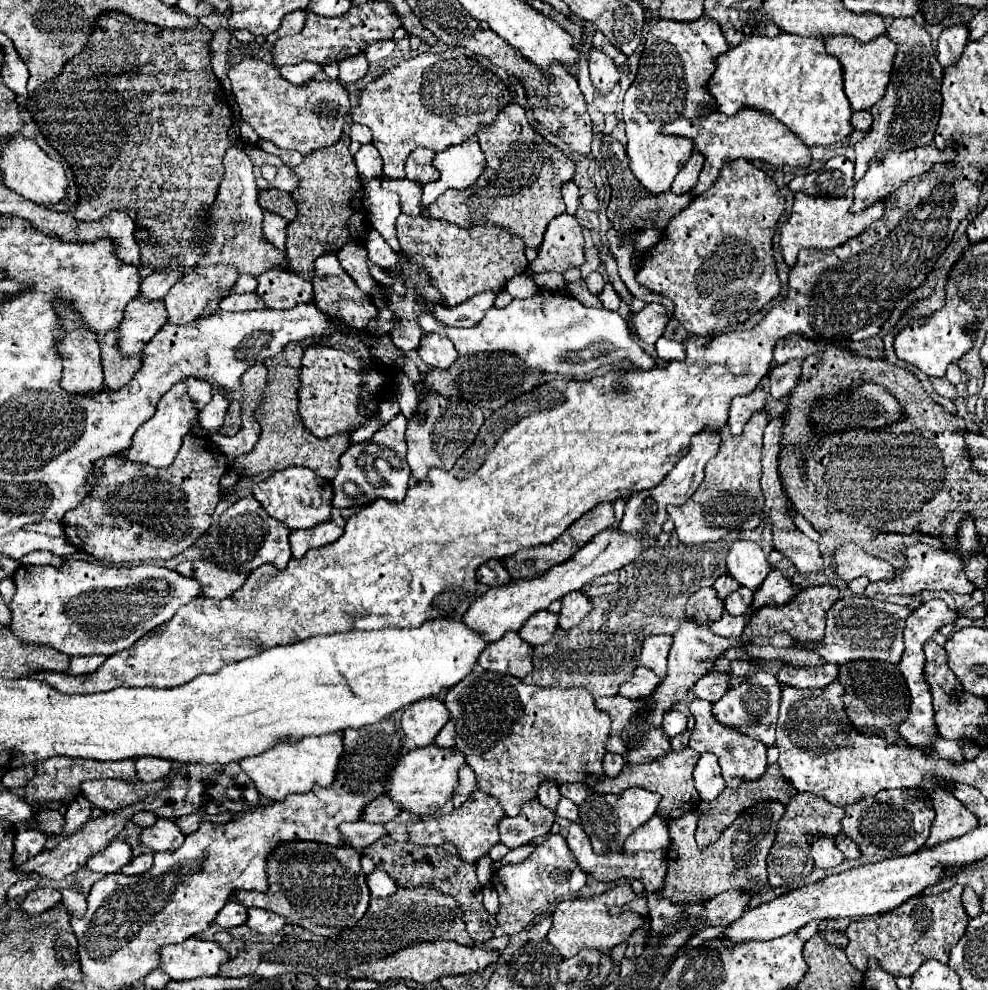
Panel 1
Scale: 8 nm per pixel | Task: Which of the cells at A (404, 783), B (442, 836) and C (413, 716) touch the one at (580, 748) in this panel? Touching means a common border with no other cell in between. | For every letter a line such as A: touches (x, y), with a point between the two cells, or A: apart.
A: touches (460, 753)
B: touches (492, 798)
C: touches (446, 708)

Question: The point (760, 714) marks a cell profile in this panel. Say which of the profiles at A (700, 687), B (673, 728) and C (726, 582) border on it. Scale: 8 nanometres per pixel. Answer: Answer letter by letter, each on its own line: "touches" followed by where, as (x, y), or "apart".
A: touches (722, 695)
B: apart
C: apart

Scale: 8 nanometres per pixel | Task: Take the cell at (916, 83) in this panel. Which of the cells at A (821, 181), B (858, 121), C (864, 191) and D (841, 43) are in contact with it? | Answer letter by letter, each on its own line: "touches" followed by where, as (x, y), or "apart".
A: touches (854, 172)
B: touches (871, 122)
C: touches (907, 148)
D: touches (891, 70)

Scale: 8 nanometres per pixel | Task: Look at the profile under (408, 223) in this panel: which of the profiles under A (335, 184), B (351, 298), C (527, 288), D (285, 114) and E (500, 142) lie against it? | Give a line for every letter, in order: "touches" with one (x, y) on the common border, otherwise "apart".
A: apart
B: apart
C: touches (511, 278)
D: apart
E: touches (479, 224)

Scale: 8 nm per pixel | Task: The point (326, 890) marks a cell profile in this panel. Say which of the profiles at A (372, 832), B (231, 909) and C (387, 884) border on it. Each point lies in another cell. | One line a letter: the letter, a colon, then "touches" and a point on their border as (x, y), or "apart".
A: touches (354, 848)
B: touches (239, 902)
C: touches (368, 886)

